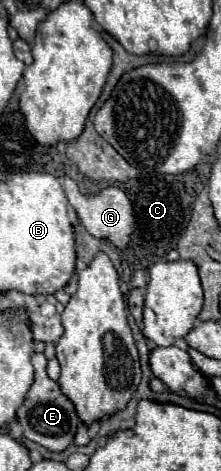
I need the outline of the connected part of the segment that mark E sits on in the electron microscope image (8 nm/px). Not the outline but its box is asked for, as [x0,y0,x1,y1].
[18,353,80,453]

